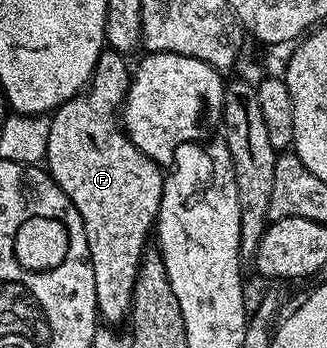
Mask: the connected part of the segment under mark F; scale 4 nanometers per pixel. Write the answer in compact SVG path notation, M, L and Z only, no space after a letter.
M105 48L100 53L98 63L94 67L92 77L88 80L86 88L79 95L70 98L66 103L59 105L50 117L50 139L46 143L46 172L52 176L54 183L61 189L70 199L70 203L74 203L74 207L78 211L78 215L84 220L84 230L86 231L86 243L90 251L90 259L94 267L94 291L96 292L96 311L101 318L104 317L108 321L120 321L129 316L132 308L132 292L134 291L134 283L138 275L138 267L140 259L144 256L149 248L148 237L153 236L156 218L160 216L160 204L162 203L162 191L164 190L165 174L162 172L161 166L149 159L145 153L138 151L138 147L134 147L134 143L128 138L128 134L122 128L122 106L126 95L128 94L128 82L130 80L130 65L128 69L129 58L123 53Z

